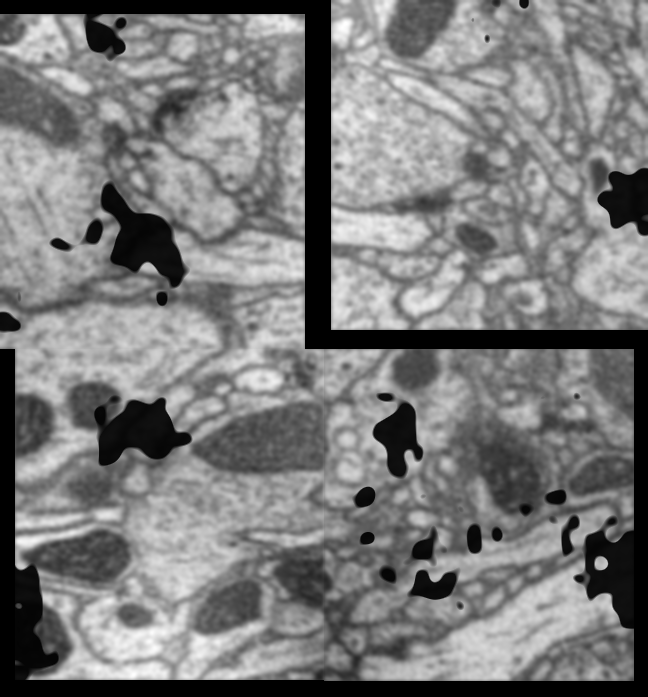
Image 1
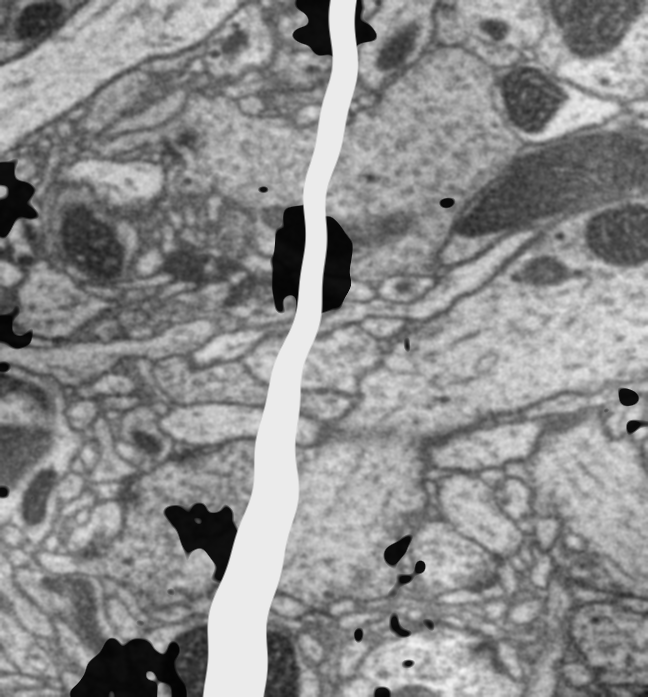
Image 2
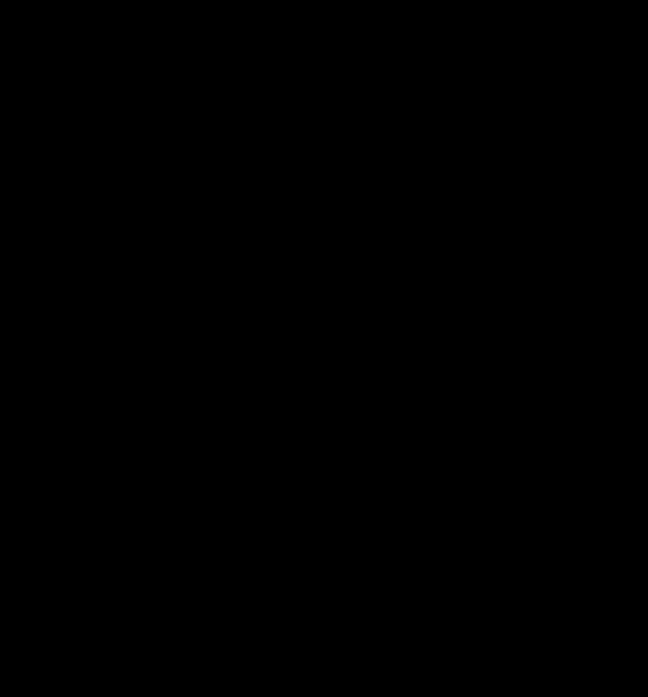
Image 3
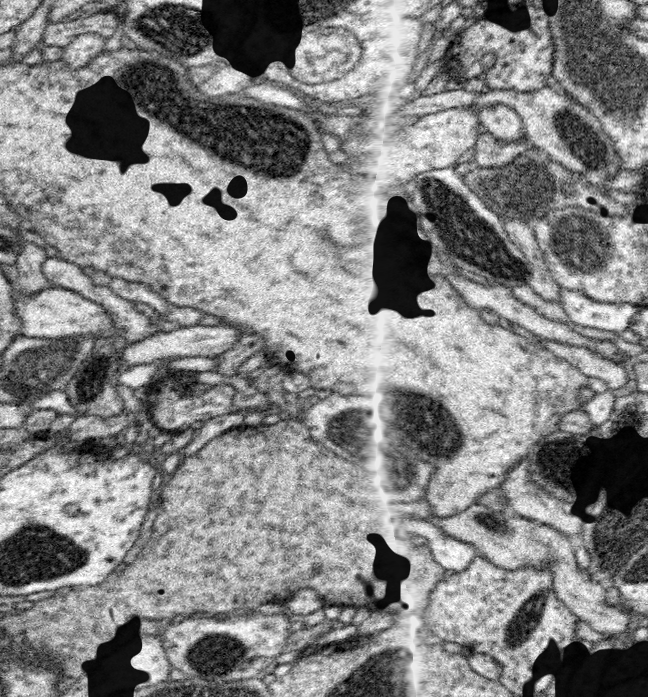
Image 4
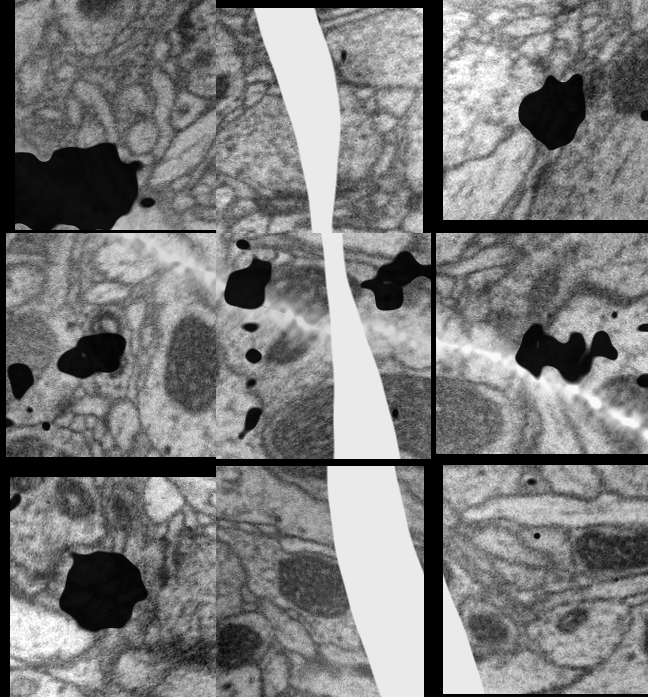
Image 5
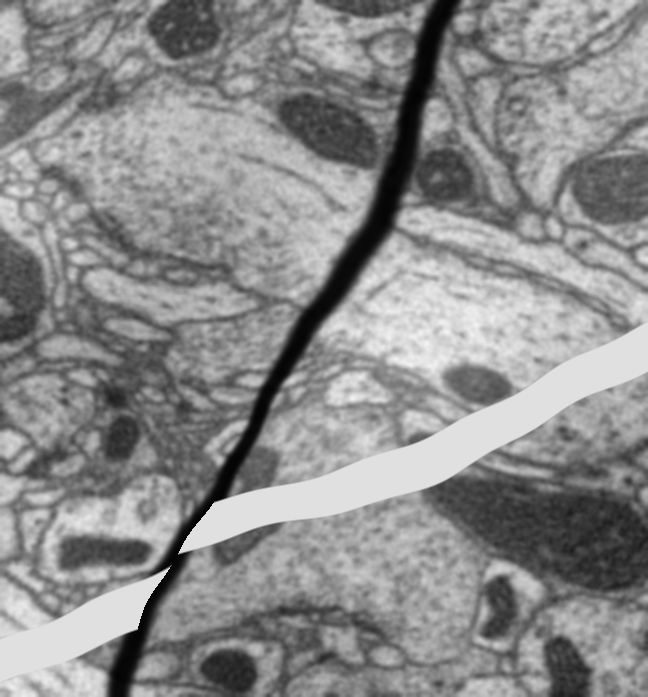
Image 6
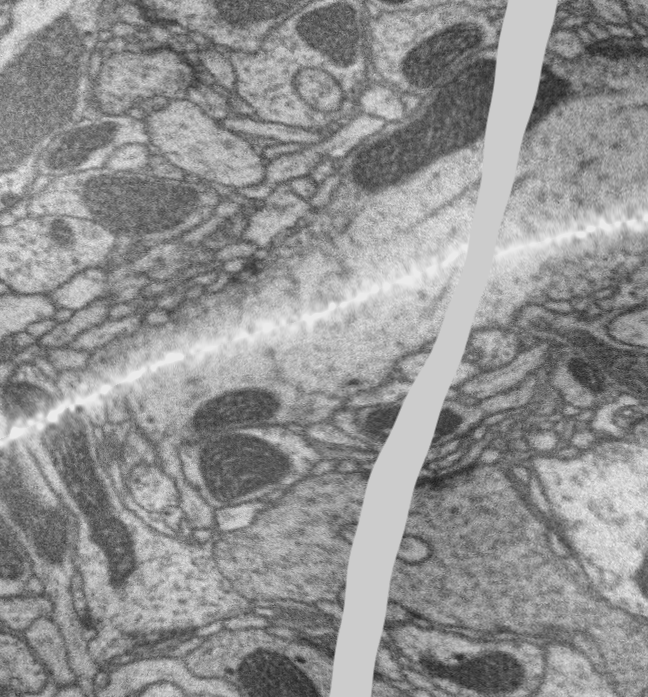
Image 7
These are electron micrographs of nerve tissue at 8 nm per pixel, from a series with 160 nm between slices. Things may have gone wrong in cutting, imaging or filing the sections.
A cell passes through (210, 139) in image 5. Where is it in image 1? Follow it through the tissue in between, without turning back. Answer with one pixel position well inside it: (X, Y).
(425, 93)

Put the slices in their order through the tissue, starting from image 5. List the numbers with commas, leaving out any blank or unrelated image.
5, 1, 2, 6, 4, 7

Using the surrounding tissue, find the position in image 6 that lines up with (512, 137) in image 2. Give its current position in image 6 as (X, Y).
(508, 562)

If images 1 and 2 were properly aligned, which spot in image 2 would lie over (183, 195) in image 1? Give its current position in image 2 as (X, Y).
(487, 505)

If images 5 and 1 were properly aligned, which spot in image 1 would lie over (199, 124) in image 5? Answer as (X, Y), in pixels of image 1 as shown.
(447, 101)

